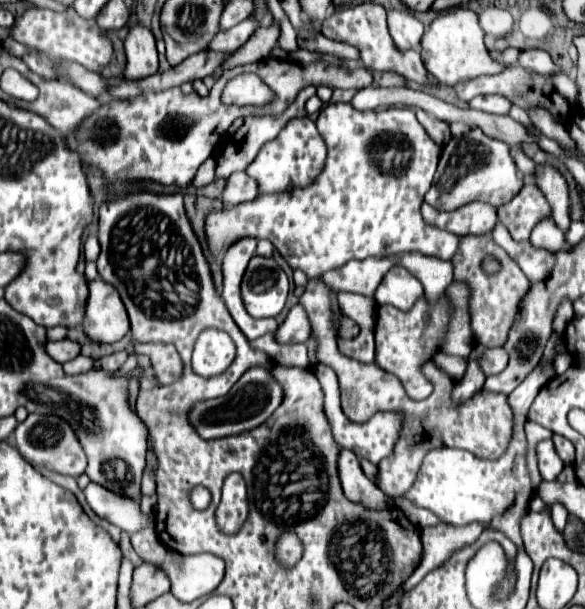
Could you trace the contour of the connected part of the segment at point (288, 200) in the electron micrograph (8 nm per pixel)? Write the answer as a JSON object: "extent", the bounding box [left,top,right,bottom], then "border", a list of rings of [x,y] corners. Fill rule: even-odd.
{"extent":[204,102,460,278],"border":[[[344,102],[328,104],[320,110],[316,126],[328,144],[328,160],[314,184],[304,190],[260,194],[250,202],[208,212],[204,220],[208,244],[234,244],[238,238],[266,238],[286,258],[292,270],[300,268],[308,278],[318,278],[350,260],[364,260],[368,256],[420,252],[424,256],[452,260],[460,236],[426,226],[420,214],[442,146],[428,136],[412,108],[360,112]],[[388,136],[390,140],[396,138],[396,144],[404,144],[404,168],[398,176],[384,172],[382,162],[372,156],[374,150],[388,142]]]}

